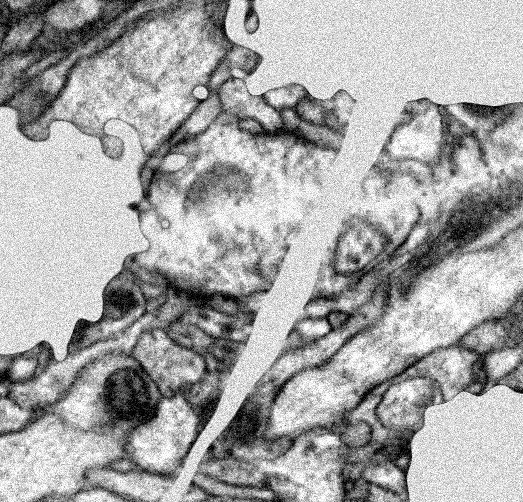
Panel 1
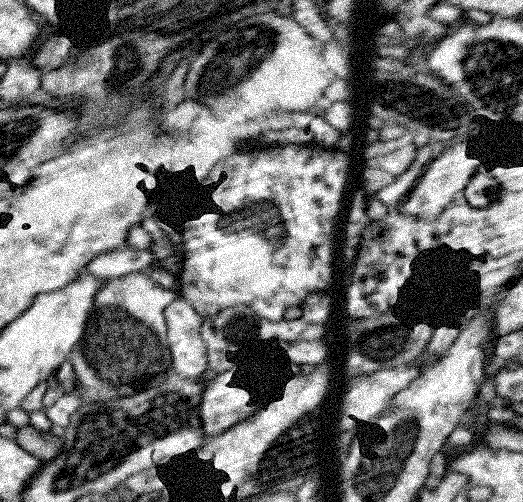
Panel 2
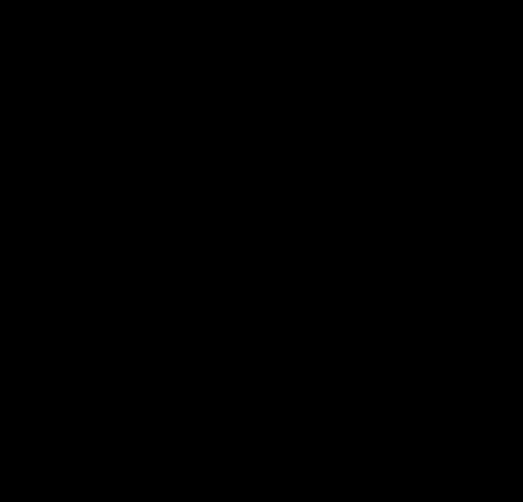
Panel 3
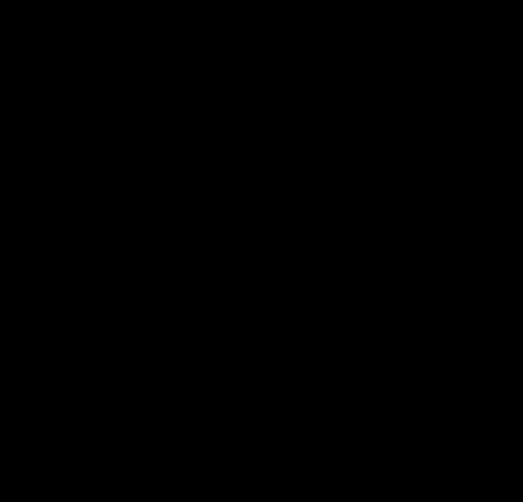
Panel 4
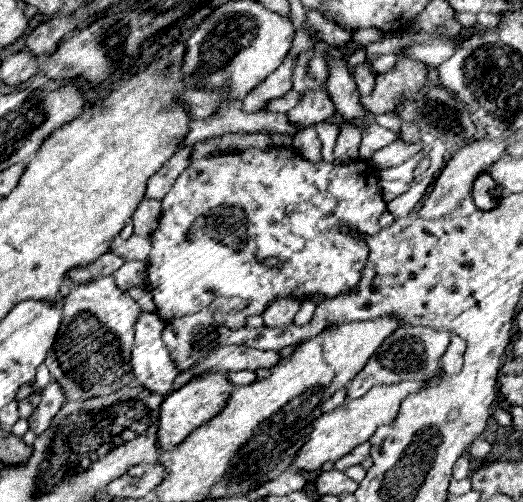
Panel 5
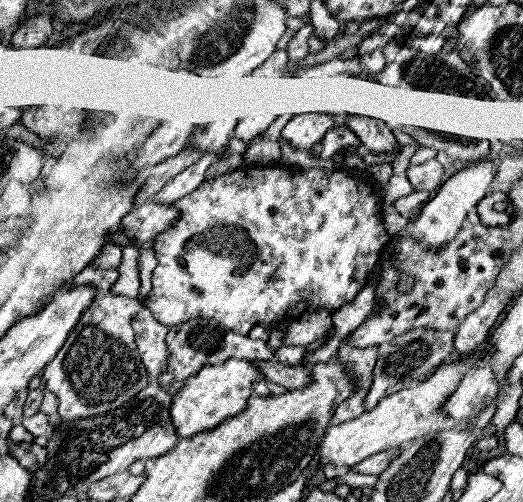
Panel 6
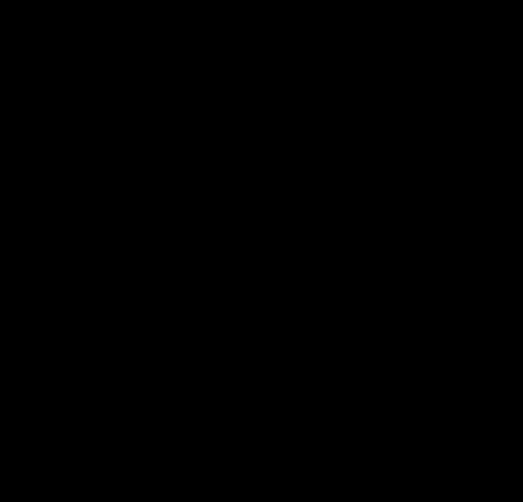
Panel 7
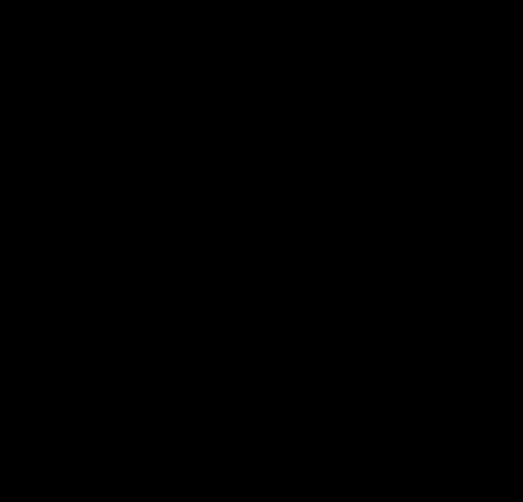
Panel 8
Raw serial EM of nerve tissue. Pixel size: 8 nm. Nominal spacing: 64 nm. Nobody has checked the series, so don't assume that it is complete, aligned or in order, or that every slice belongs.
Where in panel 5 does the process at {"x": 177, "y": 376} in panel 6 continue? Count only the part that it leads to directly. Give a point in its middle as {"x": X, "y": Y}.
{"x": 463, "y": 275}

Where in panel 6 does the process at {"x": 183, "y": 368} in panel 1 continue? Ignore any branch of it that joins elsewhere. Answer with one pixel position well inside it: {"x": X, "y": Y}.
{"x": 151, "y": 335}

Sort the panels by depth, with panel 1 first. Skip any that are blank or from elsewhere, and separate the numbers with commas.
1, 5, 2, 6

